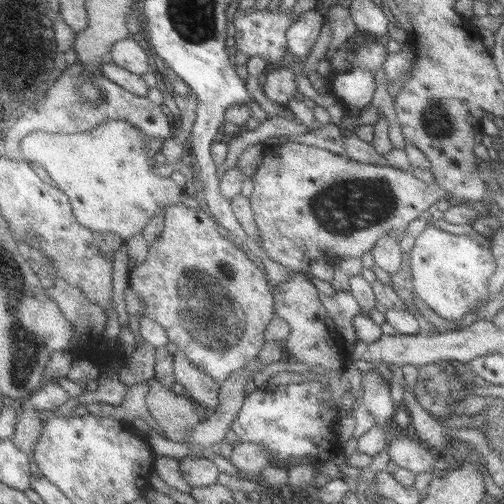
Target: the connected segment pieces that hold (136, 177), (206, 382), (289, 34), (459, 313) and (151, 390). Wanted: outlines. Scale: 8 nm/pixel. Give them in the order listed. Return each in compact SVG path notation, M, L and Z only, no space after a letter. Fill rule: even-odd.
M106 120L99 128L83 134L45 134L45 132L35 132L29 134L21 140L19 150L23 152L25 160L37 162L43 166L43 170L49 174L53 180L53 186L57 186L71 204L73 216L77 224L85 226L93 233L109 232L117 234L124 241L132 238L137 233L142 232L147 221L161 209L172 205L181 204L179 198L185 195L184 189L179 188L170 177L160 177L151 174L151 166L147 162L147 142L142 140L142 136L122 120Z
M178 349L171 356L173 376L175 382L181 384L183 392L209 412L215 410L219 385L193 366Z
M314 9L305 11L296 17L293 24L290 24L285 31L289 59L297 61L297 58L308 56L324 20L325 16L320 15Z
M427 223L421 234L417 235L410 251L409 268L412 291L421 302L451 323L455 320L469 320L473 307L487 299L487 279L493 276L496 268L494 258L487 250L493 243L491 239L469 238L467 235L451 235L435 229Z
M154 378L146 383L145 408L149 416L157 424L162 437L181 443L187 431L200 421L200 416L183 395L166 390Z

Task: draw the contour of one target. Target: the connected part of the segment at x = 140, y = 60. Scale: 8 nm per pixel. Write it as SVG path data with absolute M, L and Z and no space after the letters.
M133 39L117 40L109 49L111 62L131 74L140 76L151 70L147 64L145 52Z

